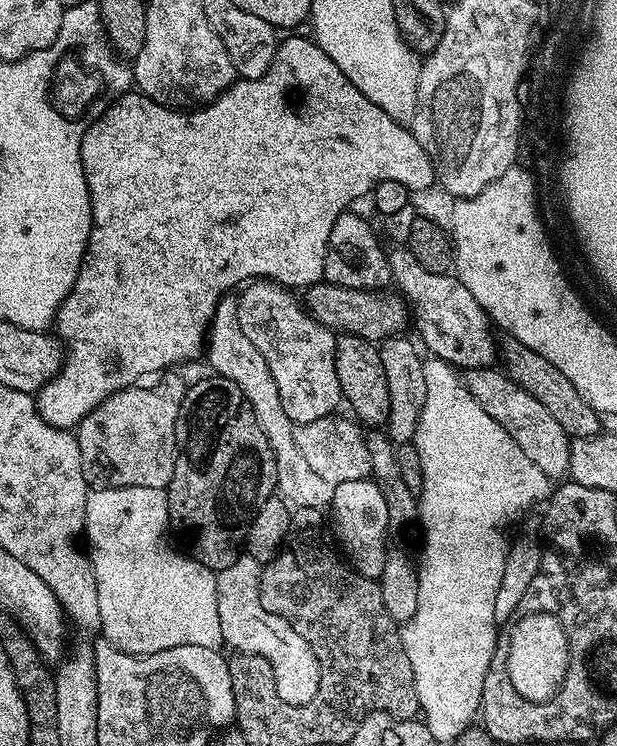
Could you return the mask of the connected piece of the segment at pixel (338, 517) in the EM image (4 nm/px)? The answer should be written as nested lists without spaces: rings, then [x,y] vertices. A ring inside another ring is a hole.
[[[369,478],[338,486],[338,490],[334,490],[330,511],[332,511],[332,524],[336,527],[336,536],[344,547],[343,559],[358,574],[379,581],[382,570],[386,566],[386,554],[390,544],[386,498],[382,496],[380,485]]]

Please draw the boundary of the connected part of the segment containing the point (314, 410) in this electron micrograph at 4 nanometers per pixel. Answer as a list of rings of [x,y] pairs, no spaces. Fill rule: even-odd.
[[[257,278],[239,293],[236,313],[242,334],[246,334],[246,338],[250,338],[254,346],[258,346],[262,358],[266,358],[280,395],[288,402],[296,400],[296,412],[294,408],[292,420],[295,424],[309,424],[323,416],[333,415],[339,409],[336,407],[341,407],[342,404],[336,369],[336,336],[326,325],[320,324],[299,299],[296,301],[292,296],[295,295],[284,285],[267,278]]]

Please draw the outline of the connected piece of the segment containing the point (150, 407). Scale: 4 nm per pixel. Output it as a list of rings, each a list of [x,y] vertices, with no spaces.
[[[168,370],[151,382],[140,382],[115,392],[76,425],[74,435],[82,454],[84,477],[89,485],[167,489],[170,478],[174,478],[178,451],[176,423],[186,391],[186,383],[176,374]]]

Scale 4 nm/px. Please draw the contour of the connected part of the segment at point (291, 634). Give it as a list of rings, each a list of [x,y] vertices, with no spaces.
[[[242,554],[230,566],[221,568],[216,572],[218,622],[222,626],[222,638],[224,644],[227,647],[236,648],[232,650],[237,653],[260,656],[266,662],[270,662],[270,666],[274,670],[278,698],[282,698],[282,702],[286,702],[290,706],[302,706],[306,702],[310,702],[314,698],[314,694],[318,694],[320,663],[314,654],[314,650],[306,642],[306,638],[302,638],[302,634],[298,634],[293,630],[291,624],[288,624],[282,618],[278,618],[278,614],[270,614],[270,610],[266,610],[266,606],[262,606],[260,601],[261,571],[262,564],[260,562],[249,554]]]

